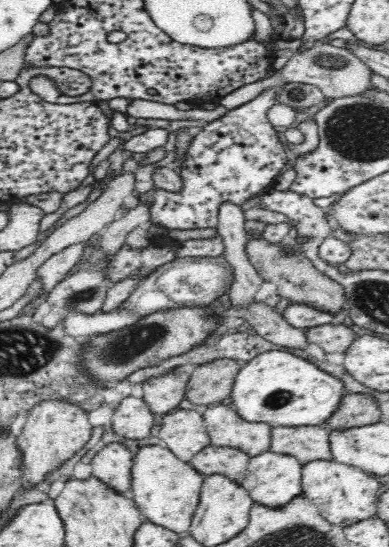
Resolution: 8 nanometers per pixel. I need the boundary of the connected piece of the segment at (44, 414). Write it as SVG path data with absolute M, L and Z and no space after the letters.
M59 399L39 401L28 413L21 434L16 437L27 487L39 485L47 473L57 471L65 461L69 461L89 441L92 429L88 412L78 405Z

